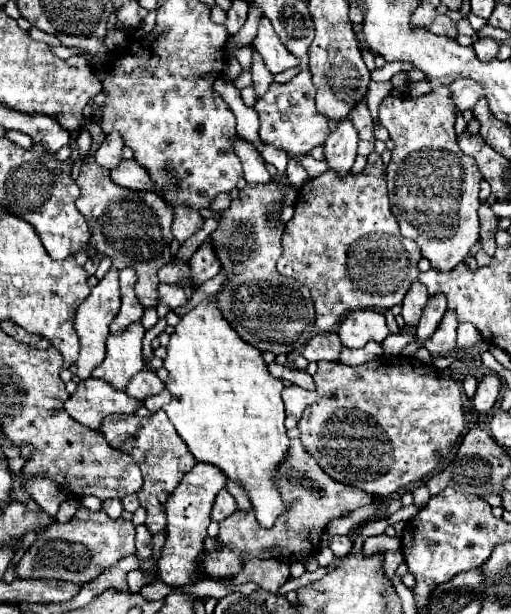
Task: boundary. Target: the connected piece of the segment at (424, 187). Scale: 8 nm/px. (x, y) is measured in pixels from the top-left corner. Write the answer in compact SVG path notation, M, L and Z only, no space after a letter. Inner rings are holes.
M449 85L435 87L433 93L427 93L423 97L389 95L379 107L379 123L389 131L391 139L395 141L391 163L387 165L387 189L391 199L391 211L399 221L401 235L417 241L423 257L431 261L433 269L443 273L451 271L461 261L465 261L469 249L479 241L477 207L481 173L477 169L475 159L467 157L457 145L455 119L457 107L453 107L453 99L449 99Z

